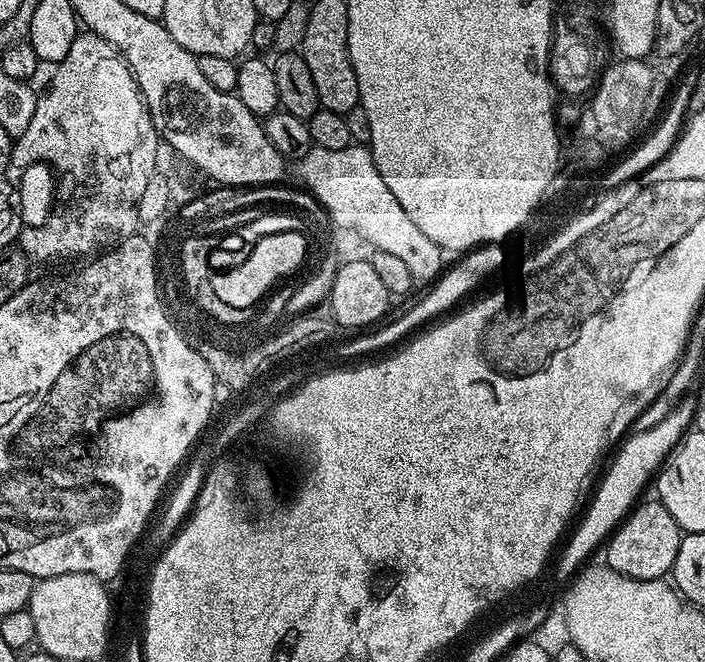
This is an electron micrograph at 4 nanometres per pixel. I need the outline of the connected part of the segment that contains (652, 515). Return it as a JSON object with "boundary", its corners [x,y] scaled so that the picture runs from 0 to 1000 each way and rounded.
{"boundary":[[[929,752],[921,755],[921,761],[904,760],[896,772],[879,787],[872,802],[864,808],[855,834],[858,832],[857,840],[862,844],[858,846],[861,856],[870,858],[877,867],[901,876],[942,876],[952,866],[956,843],[962,843],[962,825],[967,805],[962,789],[950,782],[950,770],[945,770],[945,764],[939,764]]]}

